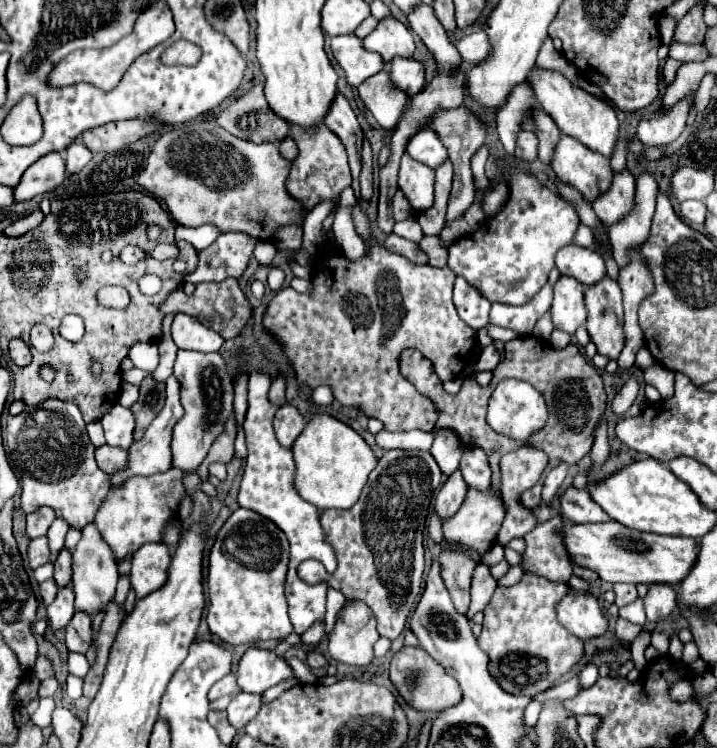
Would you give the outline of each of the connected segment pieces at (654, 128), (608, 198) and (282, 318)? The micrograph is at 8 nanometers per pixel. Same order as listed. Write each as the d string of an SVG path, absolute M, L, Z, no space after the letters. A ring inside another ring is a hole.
M693 96L681 100L673 108L665 110L665 116L661 116L657 120L639 122L637 138L641 140L641 144L659 148L659 146L667 146L667 144L675 142L685 128L685 120L687 120L687 114L689 114L691 100L693 100Z
M629 170L613 172L611 188L607 188L605 194L597 196L591 206L603 224L613 226L625 214L631 212L633 196L635 196L635 178L631 176L631 172Z
M373 244L373 250L369 254L365 254L363 258L359 258L359 260L347 260L343 254L327 252L325 256L319 258L319 264L315 268L311 294L299 294L293 288L285 288L285 290L277 292L273 296L273 300L271 300L265 316L263 316L263 326L279 338L279 342L285 348L287 358L295 366L295 372L297 372L299 382L305 382L311 390L317 388L317 386L321 386L321 384L331 386L333 388L333 394L335 394L335 400L339 400L345 406L361 406L367 416L381 420L385 424L385 430L389 430L389 432L395 432L395 430L423 430L423 432L431 432L435 428L435 422L437 422L435 402L431 402L431 400L427 400L427 396L419 394L417 388L413 384L409 384L409 380L405 380L401 376L401 372L399 372L399 354L401 354L403 348L415 348L415 350L419 350L425 358L429 358L433 362L435 372L437 372L437 376L443 382L453 380L453 378L457 378L463 372L463 366L467 366L467 362L471 360L471 350L475 346L475 330L473 328L467 328L467 324L459 318L459 314L455 310L455 304L451 300L453 282L455 282L455 274L449 268L431 268L431 266L425 266L425 264L415 264L415 262L407 260L405 256L401 256L401 254L393 254L393 252L385 250L379 244Z

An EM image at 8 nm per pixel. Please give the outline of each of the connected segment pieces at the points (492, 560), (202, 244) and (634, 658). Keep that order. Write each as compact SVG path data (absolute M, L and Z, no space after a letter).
M493 544L491 550L487 550L483 556L481 556L481 562L487 564L487 566L493 566L497 562L503 560L503 546L501 544Z
M205 224L199 228L177 226L177 240L185 240L185 242L193 244L197 250L205 250L209 244L213 244L213 240L217 236L219 236L219 230L211 224Z
M641 632L641 634L633 640L633 644L631 644L631 662L635 664L637 670L643 666L643 662L647 662L647 660L645 660L645 648L649 646L649 638L651 638L651 634Z

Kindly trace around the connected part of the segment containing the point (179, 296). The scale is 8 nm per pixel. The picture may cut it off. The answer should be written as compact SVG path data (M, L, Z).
M231 278L231 280L223 280L223 282L209 282L209 284L197 284L195 292L191 296L183 294L183 288L175 290L169 294L169 298L161 304L161 310L165 314L169 312L185 312L189 316L199 318L199 322L207 328L227 328L225 330L225 338L237 336L241 332L241 328L247 324L249 316L251 316L251 304L247 300L247 296L241 292L239 284Z

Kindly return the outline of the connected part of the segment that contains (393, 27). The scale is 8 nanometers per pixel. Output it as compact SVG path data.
M385 18L379 22L379 26L363 40L365 48L371 52L381 54L381 58L389 64L395 56L411 58L415 52L415 42L411 30L395 20L395 18Z

